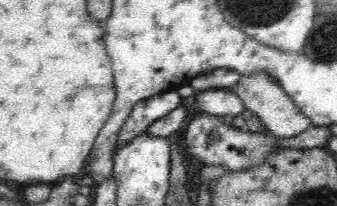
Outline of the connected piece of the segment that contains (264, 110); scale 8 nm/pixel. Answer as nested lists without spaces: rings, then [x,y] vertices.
[[[257,72],[251,76],[240,76],[239,80],[235,83],[235,93],[246,109],[257,115],[258,120],[261,120],[262,126],[269,130],[269,134],[275,137],[288,139],[295,137],[296,134],[303,133],[312,125],[310,118],[307,118],[301,109],[297,108],[294,101],[285,93],[281,85],[273,80],[273,77],[266,76],[265,72]]]

